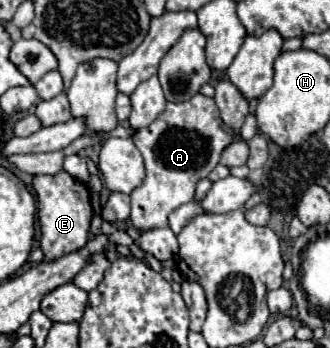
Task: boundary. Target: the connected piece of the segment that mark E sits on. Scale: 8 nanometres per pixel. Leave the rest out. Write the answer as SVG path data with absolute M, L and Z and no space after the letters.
M61 170L53 176L33 176L33 190L37 196L37 216L41 228L39 246L45 258L55 260L63 254L83 248L89 240L91 218L93 218L89 188L83 186L83 182L79 182L65 170Z

